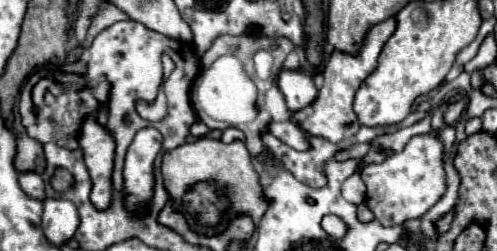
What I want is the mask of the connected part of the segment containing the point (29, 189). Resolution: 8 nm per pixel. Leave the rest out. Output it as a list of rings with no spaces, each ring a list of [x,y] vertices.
[[[34,172],[20,174],[20,186],[22,186],[22,190],[24,190],[30,198],[34,198],[34,200],[46,200],[44,182],[42,182],[42,176],[40,176],[40,174],[34,174]]]

